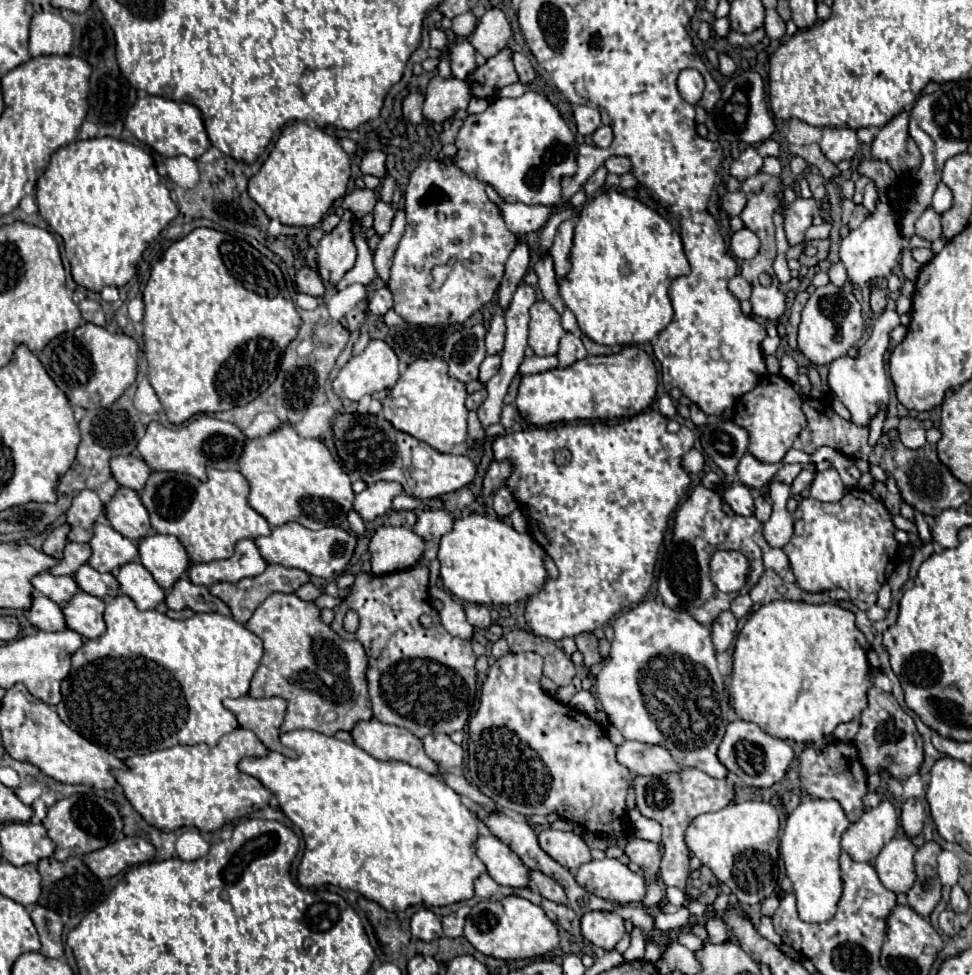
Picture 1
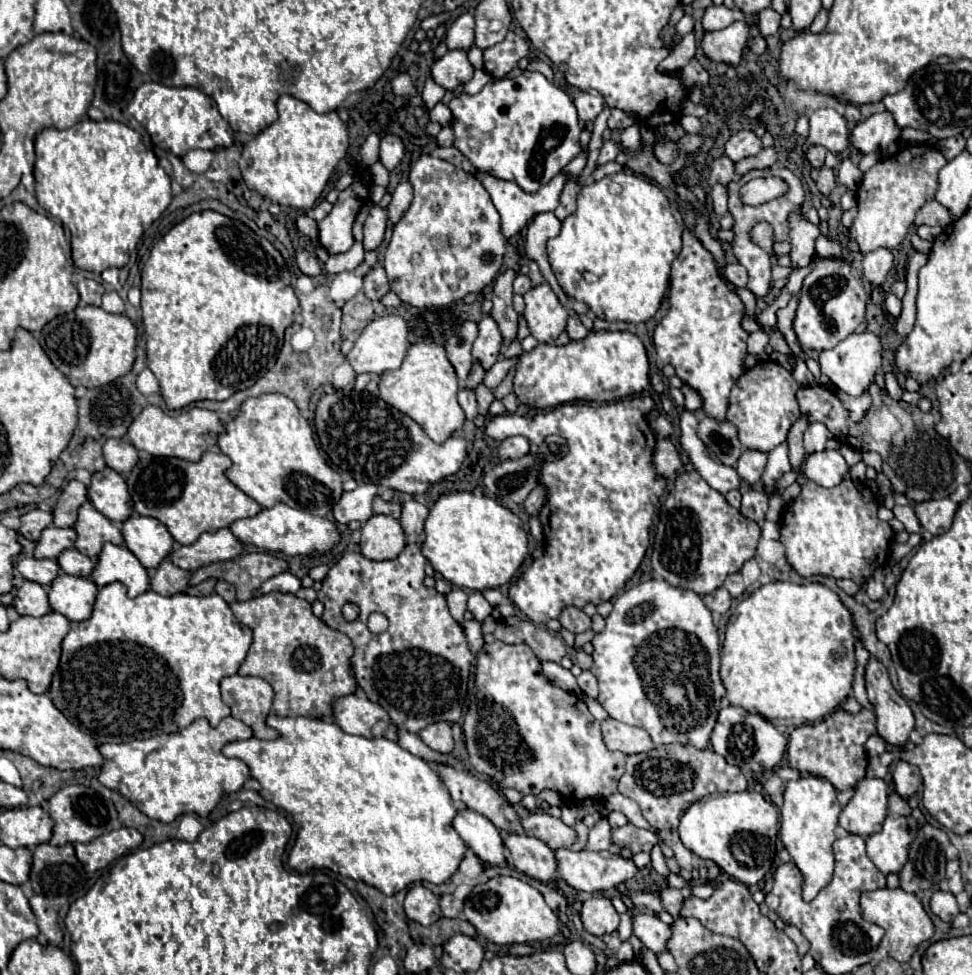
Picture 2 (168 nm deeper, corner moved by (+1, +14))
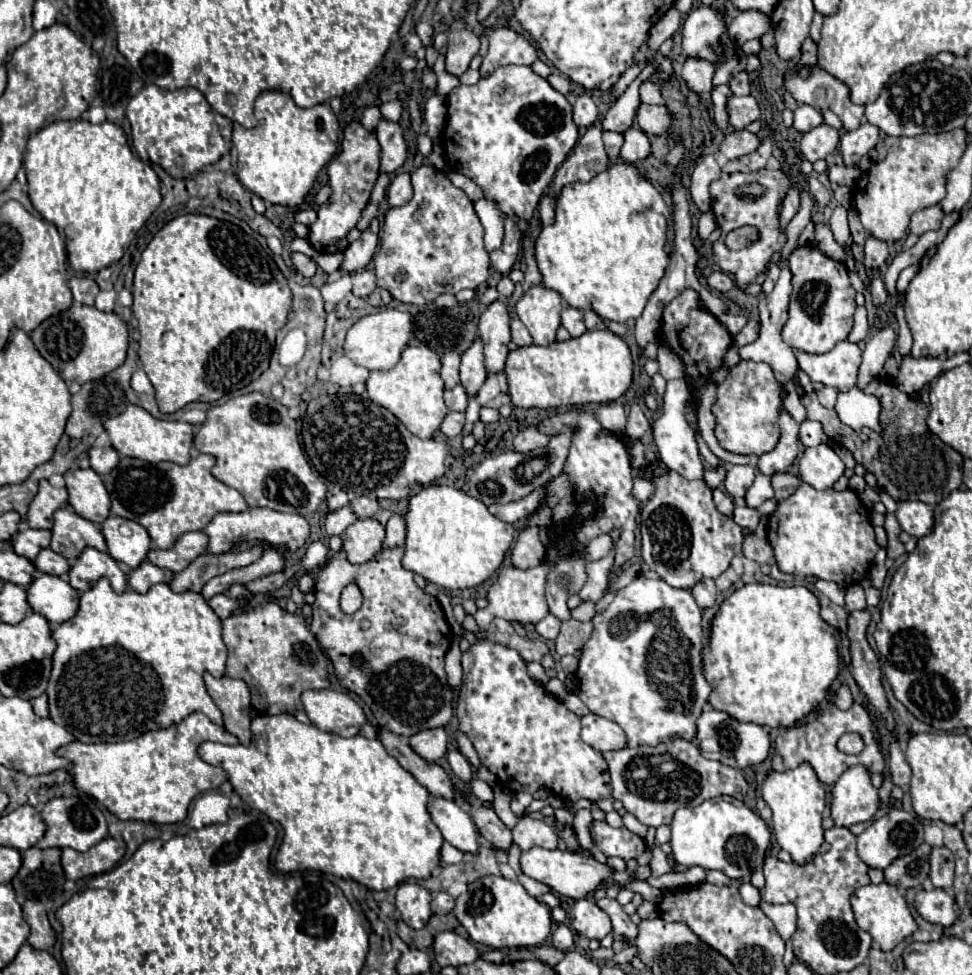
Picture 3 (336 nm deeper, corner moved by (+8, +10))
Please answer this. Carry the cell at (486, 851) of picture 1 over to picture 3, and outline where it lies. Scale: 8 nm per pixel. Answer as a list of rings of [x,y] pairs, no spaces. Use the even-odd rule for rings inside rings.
[[[432,796],[428,800],[428,814],[442,832],[444,840],[448,840],[454,848],[462,852],[478,850],[478,830],[472,818],[454,800]]]

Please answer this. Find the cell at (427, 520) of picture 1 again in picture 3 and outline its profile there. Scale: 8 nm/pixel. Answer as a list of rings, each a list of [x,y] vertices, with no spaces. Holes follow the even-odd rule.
[[[392,514],[392,518],[386,524],[386,538],[384,546],[394,548],[394,546],[404,546],[404,516]]]

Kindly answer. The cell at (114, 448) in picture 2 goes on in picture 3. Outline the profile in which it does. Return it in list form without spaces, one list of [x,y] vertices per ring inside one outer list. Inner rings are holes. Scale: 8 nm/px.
[[[92,446],[88,450],[88,458],[90,458],[90,468],[96,474],[108,474],[108,470],[112,470],[112,466],[116,466],[118,462],[118,454],[116,450],[112,450],[112,446],[106,446],[106,448]]]

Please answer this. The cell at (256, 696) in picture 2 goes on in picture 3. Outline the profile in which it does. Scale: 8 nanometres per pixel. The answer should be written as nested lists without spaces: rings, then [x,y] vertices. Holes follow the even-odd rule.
[[[204,674],[206,690],[224,714],[224,728],[242,744],[250,744],[250,692],[244,680]]]

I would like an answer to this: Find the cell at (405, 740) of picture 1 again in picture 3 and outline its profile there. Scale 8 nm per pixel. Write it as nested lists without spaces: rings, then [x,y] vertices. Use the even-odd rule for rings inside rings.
[[[306,690],[300,696],[300,702],[304,706],[306,716],[310,718],[310,722],[322,730],[322,732],[334,732],[338,736],[356,736],[360,732],[360,726],[364,724],[364,712],[362,708],[348,696],[336,690]]]

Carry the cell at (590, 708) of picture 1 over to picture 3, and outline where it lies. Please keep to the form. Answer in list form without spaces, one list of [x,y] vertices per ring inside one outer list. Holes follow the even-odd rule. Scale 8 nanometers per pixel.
[[[528,662],[528,664],[526,664],[526,670],[528,670],[528,676],[530,676],[534,682],[538,682],[538,684],[542,684],[542,686],[548,682],[548,674],[546,674],[546,670],[542,668],[540,662]]]

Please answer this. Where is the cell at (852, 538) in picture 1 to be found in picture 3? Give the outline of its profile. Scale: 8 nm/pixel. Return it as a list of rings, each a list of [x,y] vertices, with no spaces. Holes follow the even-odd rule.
[[[802,482],[792,496],[778,502],[768,522],[768,542],[774,548],[776,564],[782,572],[798,578],[816,576],[838,586],[862,582],[878,552],[868,508],[856,492],[850,488],[844,492],[832,488],[814,490],[806,482]]]

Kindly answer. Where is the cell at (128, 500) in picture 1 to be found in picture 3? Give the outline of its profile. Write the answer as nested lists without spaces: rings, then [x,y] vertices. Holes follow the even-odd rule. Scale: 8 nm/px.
[[[68,470],[64,474],[66,490],[68,490],[68,504],[74,512],[94,524],[102,524],[110,516],[110,502],[108,492],[100,476],[92,470]]]

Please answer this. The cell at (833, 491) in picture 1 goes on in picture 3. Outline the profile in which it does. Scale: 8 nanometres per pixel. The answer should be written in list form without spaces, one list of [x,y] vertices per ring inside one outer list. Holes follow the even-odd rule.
[[[826,444],[806,448],[800,458],[800,478],[816,490],[832,488],[832,484],[844,474],[844,462]]]

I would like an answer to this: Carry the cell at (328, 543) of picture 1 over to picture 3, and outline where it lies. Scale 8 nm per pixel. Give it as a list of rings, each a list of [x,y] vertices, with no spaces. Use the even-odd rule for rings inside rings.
[[[250,508],[238,514],[216,514],[202,532],[208,536],[208,552],[212,554],[228,552],[232,544],[238,540],[254,542],[254,544],[266,542],[270,546],[286,546],[288,550],[296,552],[298,548],[306,544],[310,528],[308,528],[306,518],[300,514],[286,514],[286,512],[278,512],[272,508]]]

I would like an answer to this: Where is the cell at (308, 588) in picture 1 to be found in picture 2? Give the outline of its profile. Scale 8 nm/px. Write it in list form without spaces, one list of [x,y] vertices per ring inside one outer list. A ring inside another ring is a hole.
[[[283,572],[283,574],[277,574],[275,578],[269,578],[259,590],[257,594],[267,594],[267,592],[297,592],[301,588],[301,578],[289,574],[289,572]]]

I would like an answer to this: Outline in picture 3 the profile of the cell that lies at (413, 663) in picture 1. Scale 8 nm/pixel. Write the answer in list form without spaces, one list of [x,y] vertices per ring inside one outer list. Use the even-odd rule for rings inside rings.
[[[382,548],[372,560],[364,564],[350,564],[344,554],[334,556],[320,572],[316,580],[316,602],[312,606],[312,624],[310,632],[316,636],[320,646],[326,650],[330,662],[334,664],[336,676],[340,684],[352,692],[356,692],[372,710],[380,726],[392,730],[400,736],[412,736],[426,728],[446,726],[452,718],[452,690],[446,682],[444,672],[444,656],[450,648],[452,628],[444,618],[442,606],[436,598],[426,594],[416,586],[414,574],[404,570],[400,560],[404,556],[402,548]],[[350,582],[358,582],[360,592],[364,596],[362,608],[348,616],[340,610],[340,592]]]

